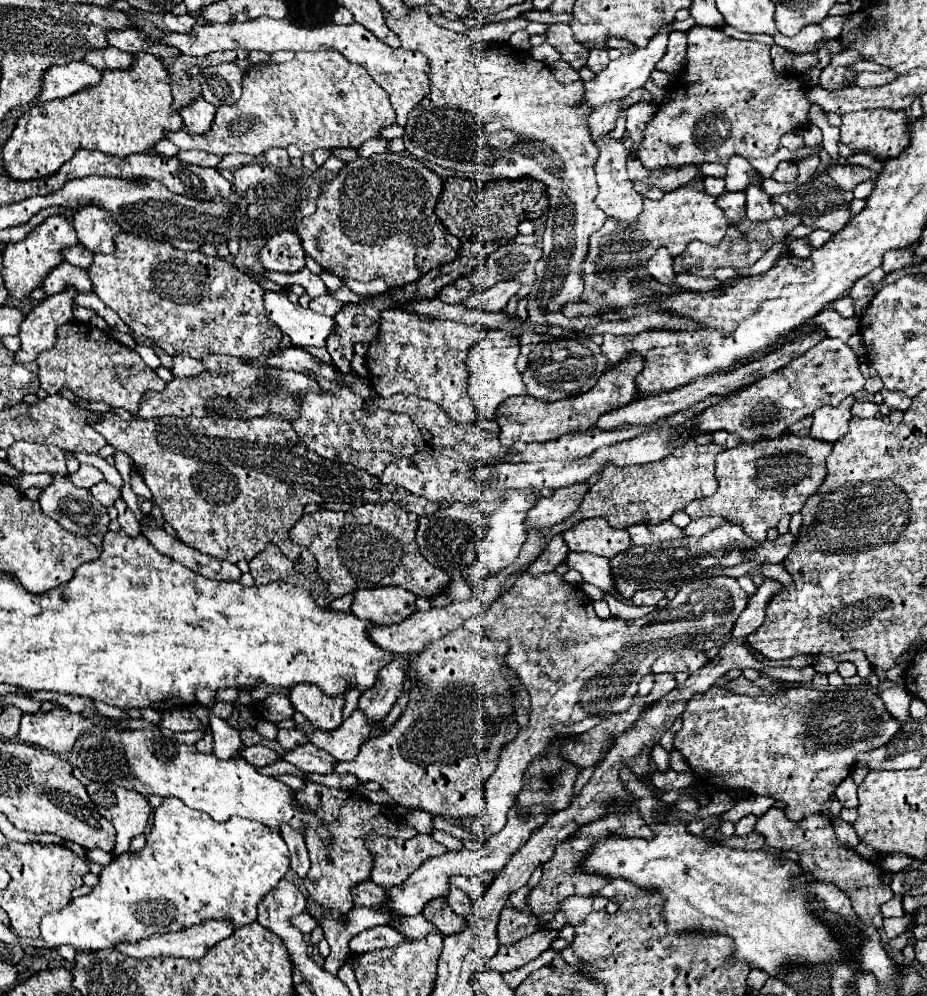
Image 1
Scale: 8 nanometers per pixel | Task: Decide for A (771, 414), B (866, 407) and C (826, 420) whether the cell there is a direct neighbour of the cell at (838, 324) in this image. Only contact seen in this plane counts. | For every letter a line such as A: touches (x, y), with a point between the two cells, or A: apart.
A: touches (836, 338)
B: apart
C: apart

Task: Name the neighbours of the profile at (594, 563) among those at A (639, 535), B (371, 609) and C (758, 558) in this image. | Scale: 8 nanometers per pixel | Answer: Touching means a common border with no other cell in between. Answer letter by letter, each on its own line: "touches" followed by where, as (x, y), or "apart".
A: apart
B: apart
C: touches (612, 576)

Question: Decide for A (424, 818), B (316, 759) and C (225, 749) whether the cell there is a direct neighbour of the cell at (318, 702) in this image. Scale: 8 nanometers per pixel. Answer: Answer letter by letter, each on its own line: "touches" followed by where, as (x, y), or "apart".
A: apart
B: apart
C: apart

